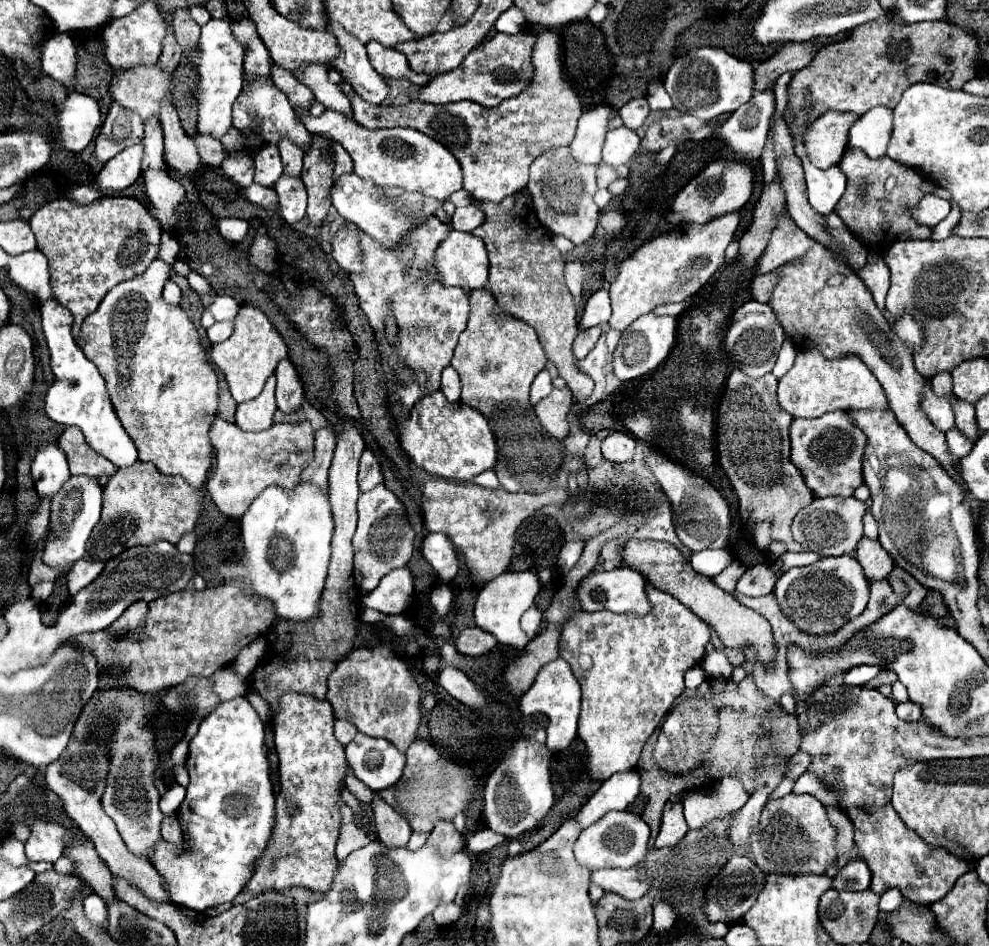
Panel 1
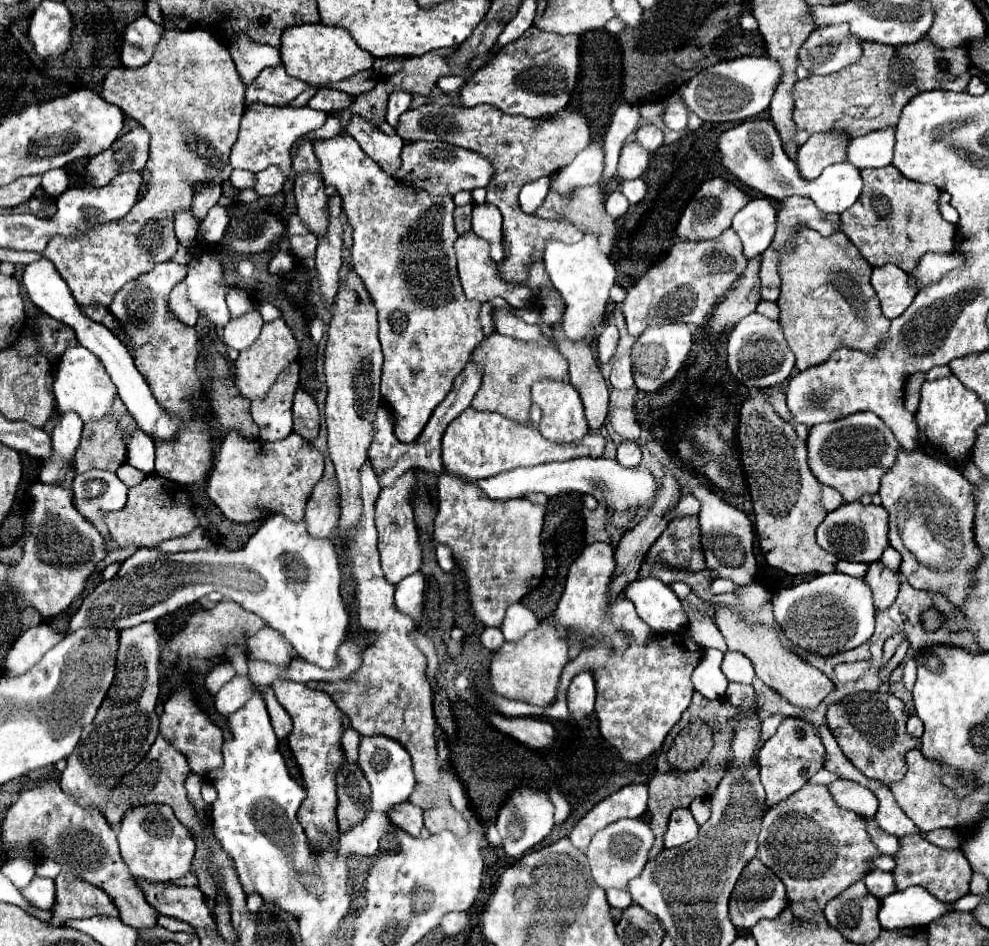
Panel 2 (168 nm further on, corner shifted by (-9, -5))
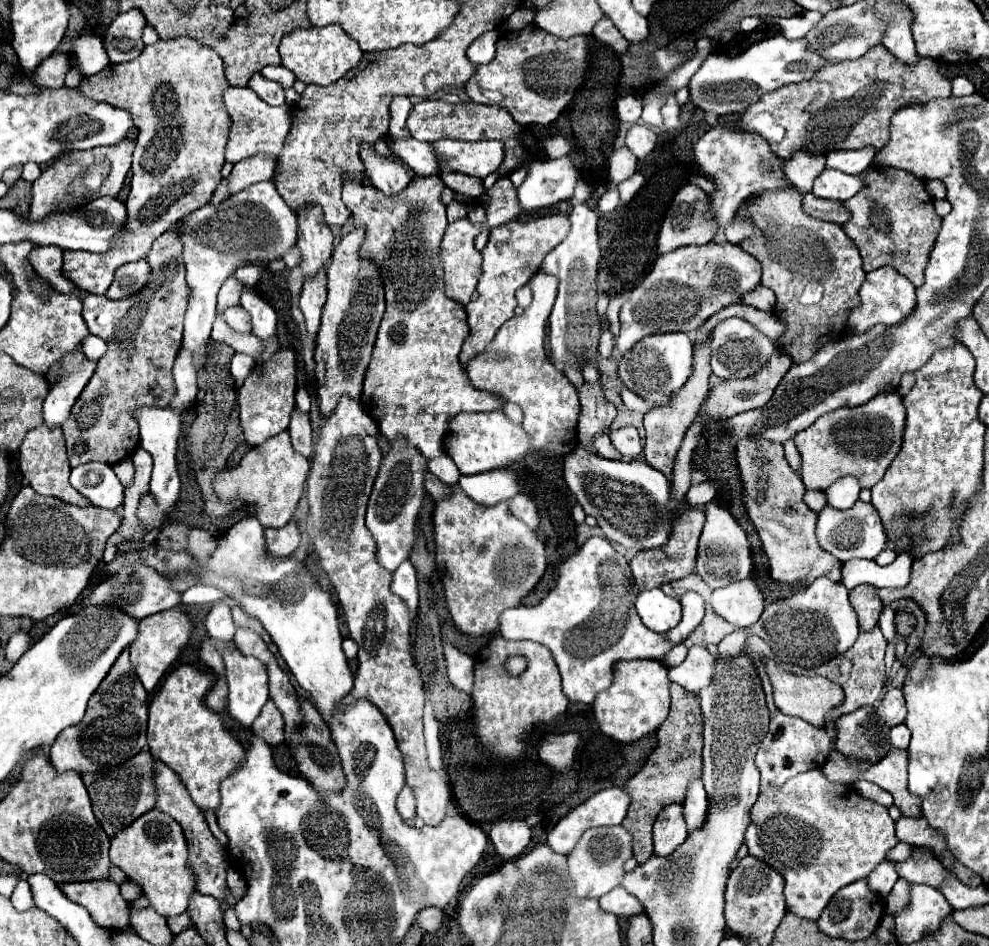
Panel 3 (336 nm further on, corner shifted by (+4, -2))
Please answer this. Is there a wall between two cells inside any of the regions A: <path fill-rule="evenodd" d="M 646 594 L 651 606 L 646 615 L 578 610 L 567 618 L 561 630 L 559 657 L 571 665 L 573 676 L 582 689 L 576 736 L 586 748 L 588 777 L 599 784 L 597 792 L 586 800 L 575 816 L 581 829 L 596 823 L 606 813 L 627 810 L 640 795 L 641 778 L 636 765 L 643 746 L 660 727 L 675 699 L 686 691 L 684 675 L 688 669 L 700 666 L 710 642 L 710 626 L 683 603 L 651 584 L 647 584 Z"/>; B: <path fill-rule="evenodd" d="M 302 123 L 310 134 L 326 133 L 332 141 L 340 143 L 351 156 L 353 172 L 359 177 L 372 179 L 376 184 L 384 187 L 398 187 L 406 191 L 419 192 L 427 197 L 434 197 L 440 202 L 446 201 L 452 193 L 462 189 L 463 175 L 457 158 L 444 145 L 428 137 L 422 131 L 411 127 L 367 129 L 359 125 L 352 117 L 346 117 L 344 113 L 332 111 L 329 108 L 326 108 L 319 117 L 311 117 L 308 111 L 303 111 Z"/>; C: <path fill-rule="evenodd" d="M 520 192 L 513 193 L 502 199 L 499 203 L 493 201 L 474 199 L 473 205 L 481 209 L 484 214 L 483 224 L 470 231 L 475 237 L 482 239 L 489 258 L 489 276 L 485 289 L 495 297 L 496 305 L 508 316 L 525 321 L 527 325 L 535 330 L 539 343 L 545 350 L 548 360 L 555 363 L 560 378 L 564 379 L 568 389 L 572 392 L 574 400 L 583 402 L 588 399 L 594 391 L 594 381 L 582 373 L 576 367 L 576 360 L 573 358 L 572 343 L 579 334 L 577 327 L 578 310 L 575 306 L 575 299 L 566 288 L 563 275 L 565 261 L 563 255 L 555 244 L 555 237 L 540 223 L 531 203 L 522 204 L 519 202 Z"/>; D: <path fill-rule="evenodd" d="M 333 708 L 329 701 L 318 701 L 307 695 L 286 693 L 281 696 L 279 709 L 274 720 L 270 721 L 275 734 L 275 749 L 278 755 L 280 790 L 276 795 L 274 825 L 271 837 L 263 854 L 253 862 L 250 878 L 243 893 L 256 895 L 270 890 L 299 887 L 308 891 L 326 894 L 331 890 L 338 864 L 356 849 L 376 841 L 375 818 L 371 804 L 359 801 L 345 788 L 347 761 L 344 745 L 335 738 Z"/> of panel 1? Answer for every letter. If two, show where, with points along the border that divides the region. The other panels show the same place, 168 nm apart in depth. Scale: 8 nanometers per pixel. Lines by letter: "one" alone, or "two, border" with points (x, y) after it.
A: two, border (635, 770), (631, 769), (613, 773), (599, 785)
B: one
C: one
D: two, border (344, 787), (340, 792), (339, 811), (341, 822), (335, 843), (335, 856), (338, 863)

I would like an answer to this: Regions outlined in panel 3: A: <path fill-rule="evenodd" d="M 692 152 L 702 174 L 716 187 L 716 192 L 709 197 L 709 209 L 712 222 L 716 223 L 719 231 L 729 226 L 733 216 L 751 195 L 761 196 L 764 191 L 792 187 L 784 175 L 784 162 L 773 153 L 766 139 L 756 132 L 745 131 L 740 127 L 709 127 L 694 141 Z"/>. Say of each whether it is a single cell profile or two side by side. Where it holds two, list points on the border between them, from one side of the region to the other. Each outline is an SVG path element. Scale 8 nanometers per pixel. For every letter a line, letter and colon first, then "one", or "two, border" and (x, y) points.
A: one

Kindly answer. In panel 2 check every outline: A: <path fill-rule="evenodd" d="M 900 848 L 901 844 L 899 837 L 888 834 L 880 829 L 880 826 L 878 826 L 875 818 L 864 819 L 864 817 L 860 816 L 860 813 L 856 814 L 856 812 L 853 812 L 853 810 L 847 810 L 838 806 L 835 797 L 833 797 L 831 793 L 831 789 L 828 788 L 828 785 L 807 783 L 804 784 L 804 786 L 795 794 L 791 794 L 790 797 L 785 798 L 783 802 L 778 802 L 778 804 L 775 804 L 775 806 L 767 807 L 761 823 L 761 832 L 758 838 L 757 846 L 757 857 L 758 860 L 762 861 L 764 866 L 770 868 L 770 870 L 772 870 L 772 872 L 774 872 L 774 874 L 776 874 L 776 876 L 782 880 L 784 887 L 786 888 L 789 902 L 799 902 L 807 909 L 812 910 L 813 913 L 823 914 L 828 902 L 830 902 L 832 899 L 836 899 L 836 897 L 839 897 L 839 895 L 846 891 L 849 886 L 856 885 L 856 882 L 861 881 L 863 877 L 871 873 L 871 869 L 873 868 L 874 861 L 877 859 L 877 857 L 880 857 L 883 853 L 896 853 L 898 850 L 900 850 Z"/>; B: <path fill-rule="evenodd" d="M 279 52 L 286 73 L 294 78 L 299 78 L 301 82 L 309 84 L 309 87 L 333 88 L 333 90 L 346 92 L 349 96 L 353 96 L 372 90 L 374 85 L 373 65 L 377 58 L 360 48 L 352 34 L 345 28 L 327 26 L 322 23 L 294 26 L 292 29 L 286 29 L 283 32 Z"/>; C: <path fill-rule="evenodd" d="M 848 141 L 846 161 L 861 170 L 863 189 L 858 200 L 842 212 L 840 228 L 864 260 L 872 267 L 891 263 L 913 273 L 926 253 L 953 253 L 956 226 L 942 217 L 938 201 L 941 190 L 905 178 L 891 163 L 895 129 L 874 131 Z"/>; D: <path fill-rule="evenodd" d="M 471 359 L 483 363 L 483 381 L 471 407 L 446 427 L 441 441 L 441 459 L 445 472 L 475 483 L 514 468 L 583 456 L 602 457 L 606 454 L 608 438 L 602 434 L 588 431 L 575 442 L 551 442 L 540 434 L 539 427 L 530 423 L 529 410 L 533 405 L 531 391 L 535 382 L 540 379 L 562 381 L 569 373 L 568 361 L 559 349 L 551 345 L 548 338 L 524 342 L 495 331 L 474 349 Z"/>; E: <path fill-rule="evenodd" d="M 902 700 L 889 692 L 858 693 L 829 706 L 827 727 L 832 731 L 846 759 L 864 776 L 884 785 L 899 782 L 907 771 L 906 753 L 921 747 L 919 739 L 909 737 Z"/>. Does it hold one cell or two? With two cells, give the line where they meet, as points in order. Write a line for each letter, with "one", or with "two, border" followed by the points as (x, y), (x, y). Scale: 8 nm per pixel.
A: two, border (867, 819), (866, 830), (874, 844), (883, 852)
B: two, border (372, 69), (358, 72), (345, 80), (335, 82), (327, 87)
C: two, border (890, 163), (879, 168), (866, 168), (861, 171)
D: two, border (470, 408), (499, 412), (516, 421), (529, 423)
E: one

